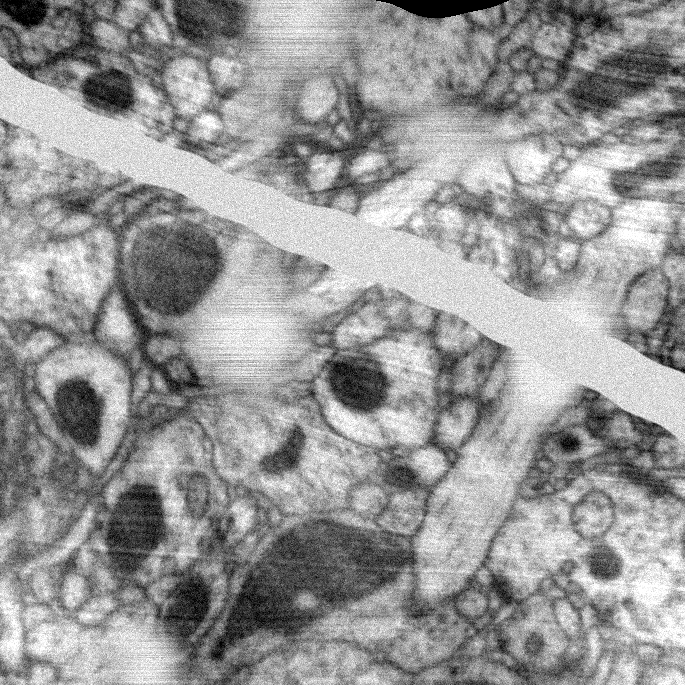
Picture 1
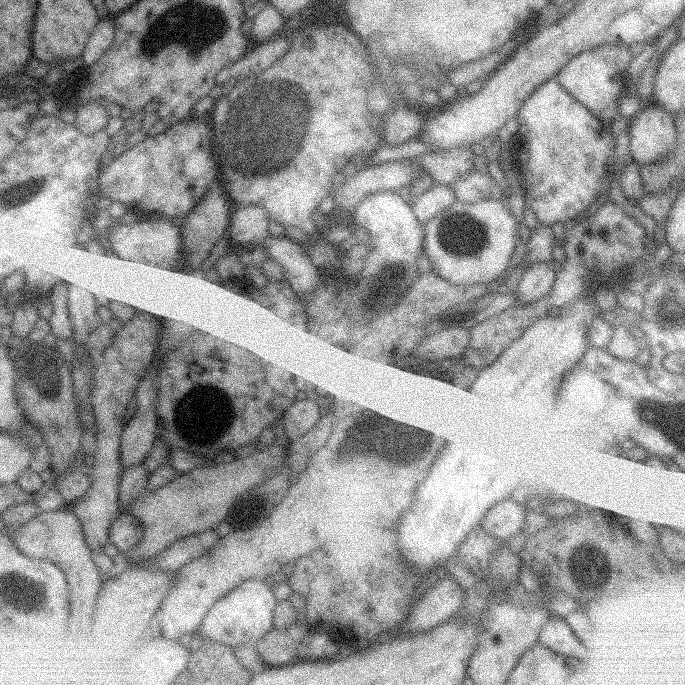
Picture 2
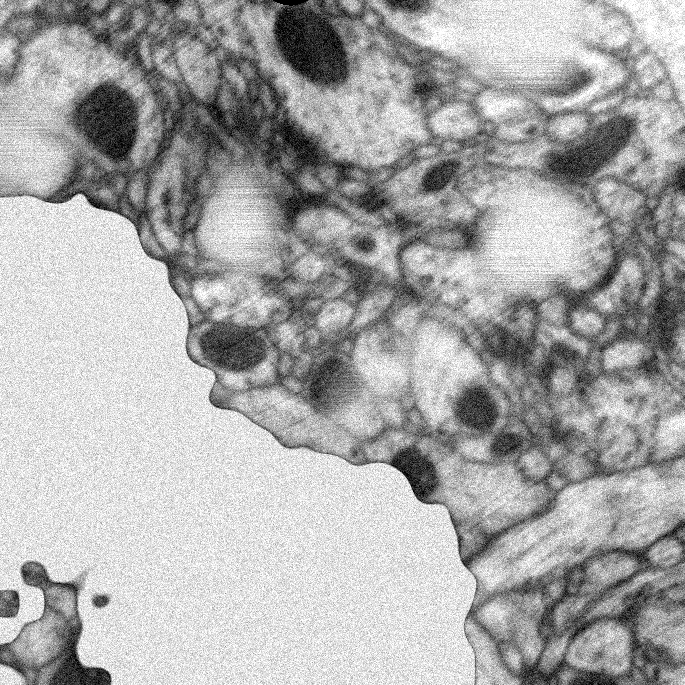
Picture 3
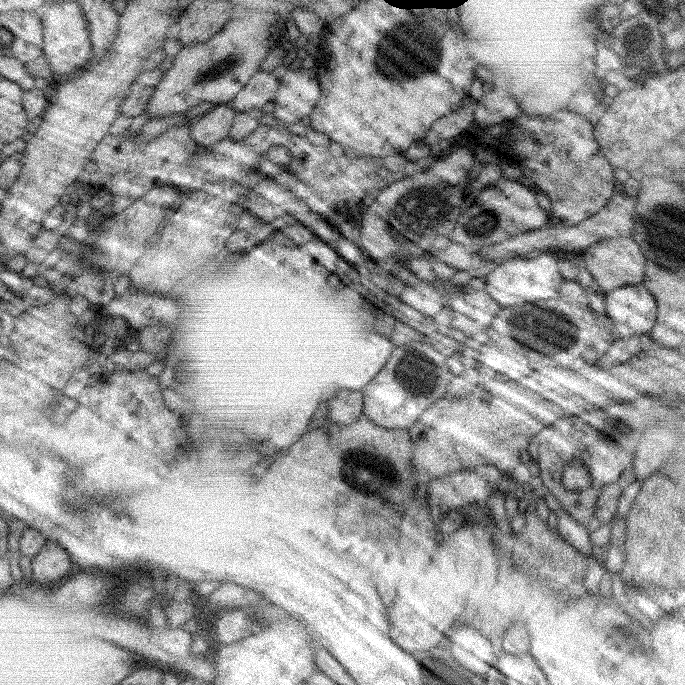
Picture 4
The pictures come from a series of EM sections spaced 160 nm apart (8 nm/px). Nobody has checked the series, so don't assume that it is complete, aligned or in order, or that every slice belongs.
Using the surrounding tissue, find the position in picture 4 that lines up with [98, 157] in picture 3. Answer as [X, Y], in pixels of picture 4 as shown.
[666, 158]

